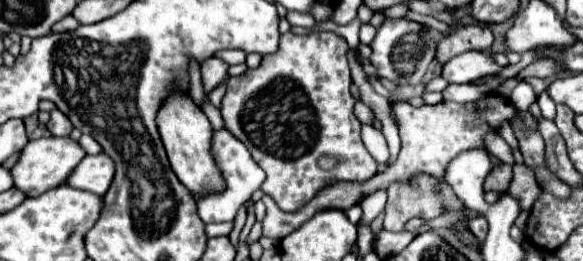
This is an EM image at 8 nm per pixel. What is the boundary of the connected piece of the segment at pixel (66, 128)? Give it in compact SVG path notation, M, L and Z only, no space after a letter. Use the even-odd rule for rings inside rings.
M53 110L51 112L51 118L47 122L47 130L53 134L53 136L69 136L73 124L69 122L69 118L65 118L65 114L61 110Z

